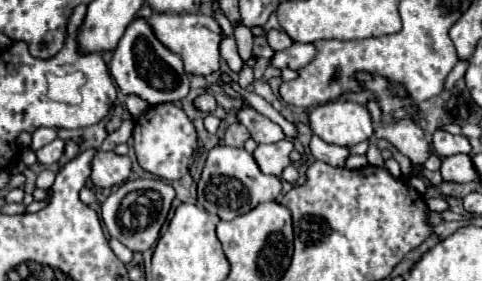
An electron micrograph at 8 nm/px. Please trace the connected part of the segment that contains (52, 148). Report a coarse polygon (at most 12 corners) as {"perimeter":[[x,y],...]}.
{"perimeter":[[57,140],[39,148],[37,162],[51,166],[59,162],[65,142]]}

